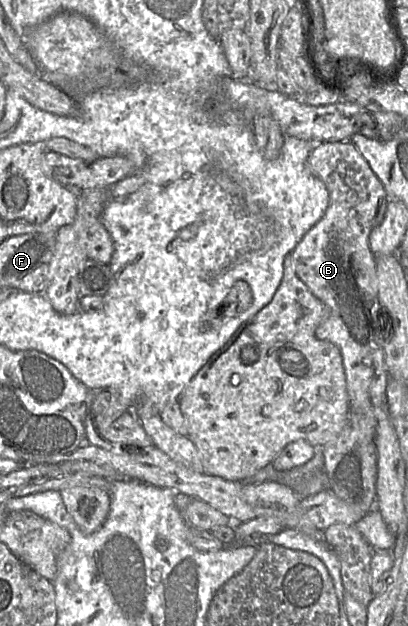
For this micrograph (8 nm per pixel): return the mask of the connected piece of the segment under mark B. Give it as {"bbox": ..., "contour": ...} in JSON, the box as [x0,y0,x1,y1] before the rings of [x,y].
{"bbox":[292,141,392,436],"contour":[[[351,141],[314,143],[307,159],[308,169],[326,186],[329,205],[324,216],[301,239],[292,251],[294,269],[311,293],[328,309],[328,317],[317,327],[320,340],[336,345],[342,355],[349,397],[349,423],[365,436],[376,436],[381,417],[388,417],[385,346],[392,338],[392,318],[380,308],[376,274],[376,256],[369,246],[371,231],[381,224],[388,204],[383,184]]]}

